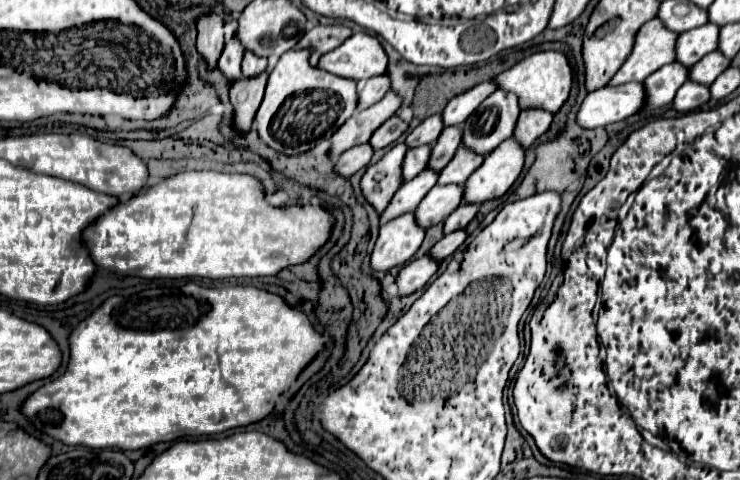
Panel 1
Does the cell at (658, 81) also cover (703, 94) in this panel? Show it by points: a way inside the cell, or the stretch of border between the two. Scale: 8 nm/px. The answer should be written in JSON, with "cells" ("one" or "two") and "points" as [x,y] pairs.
{"cells":"two","points":[[671,103],[673,101],[673,98],[675,97],[675,94],[677,93],[677,90],[679,90],[679,88],[685,82],[687,82],[688,79]]}

